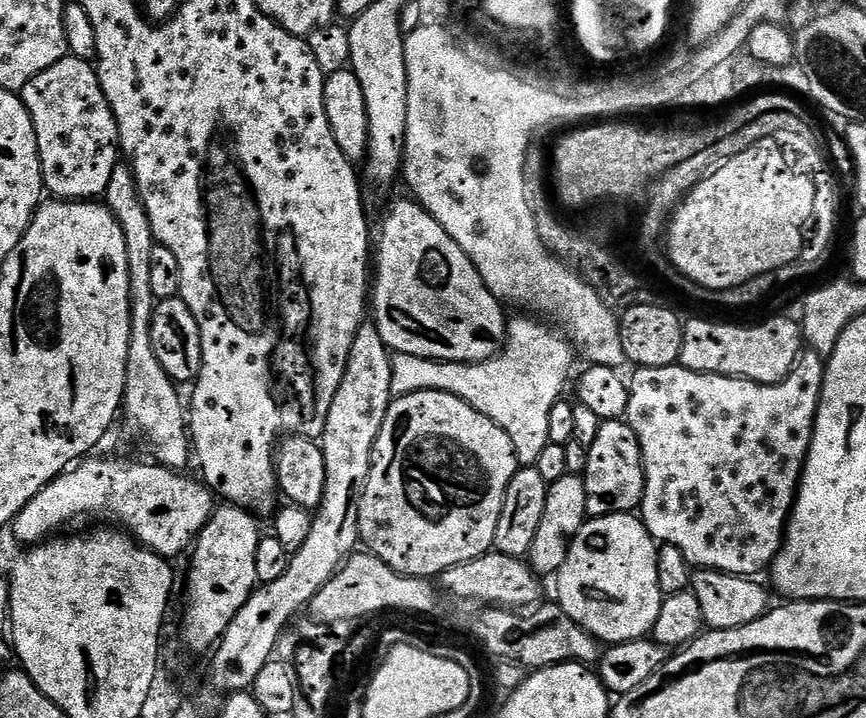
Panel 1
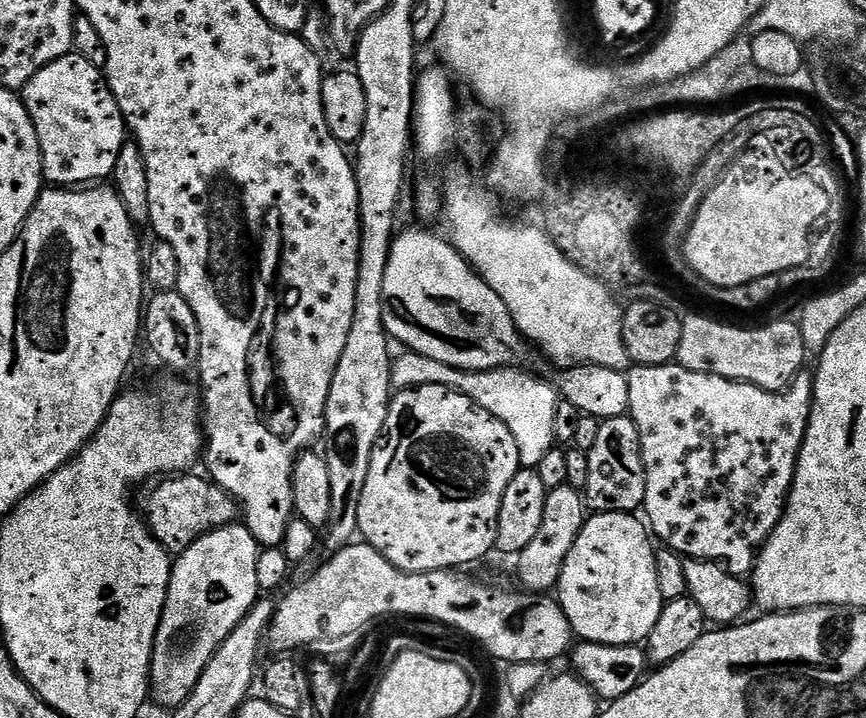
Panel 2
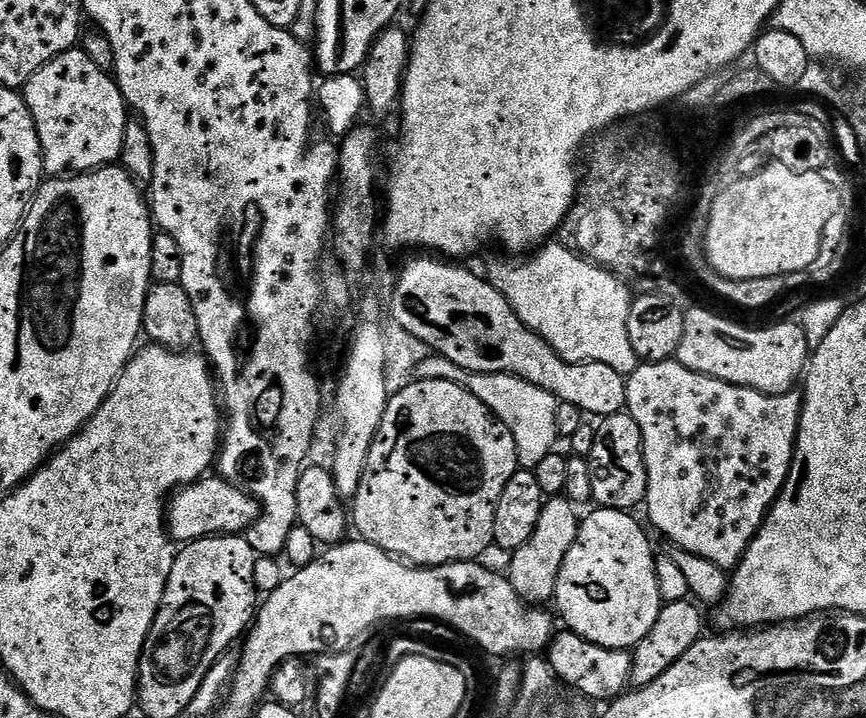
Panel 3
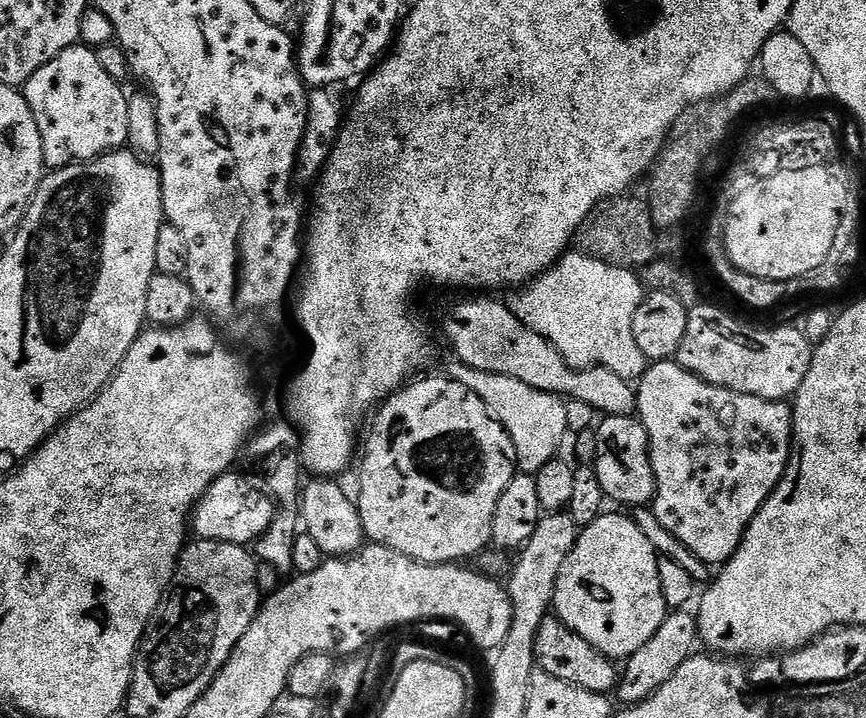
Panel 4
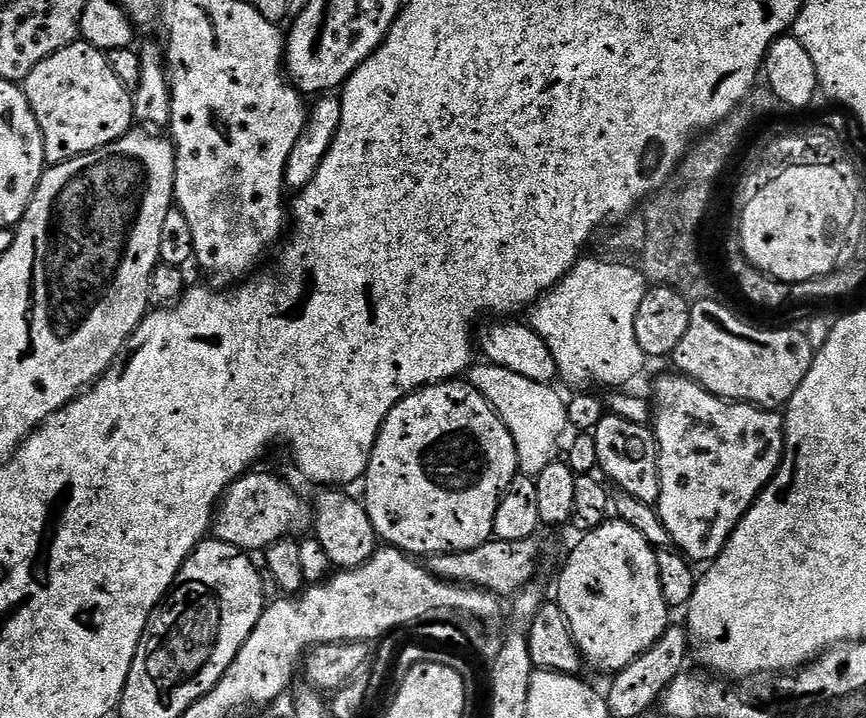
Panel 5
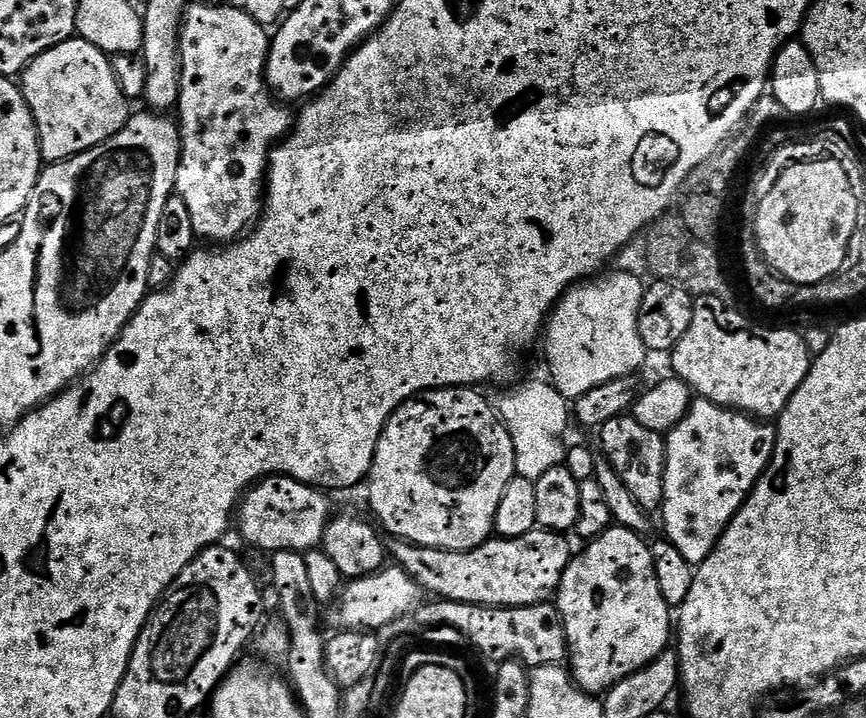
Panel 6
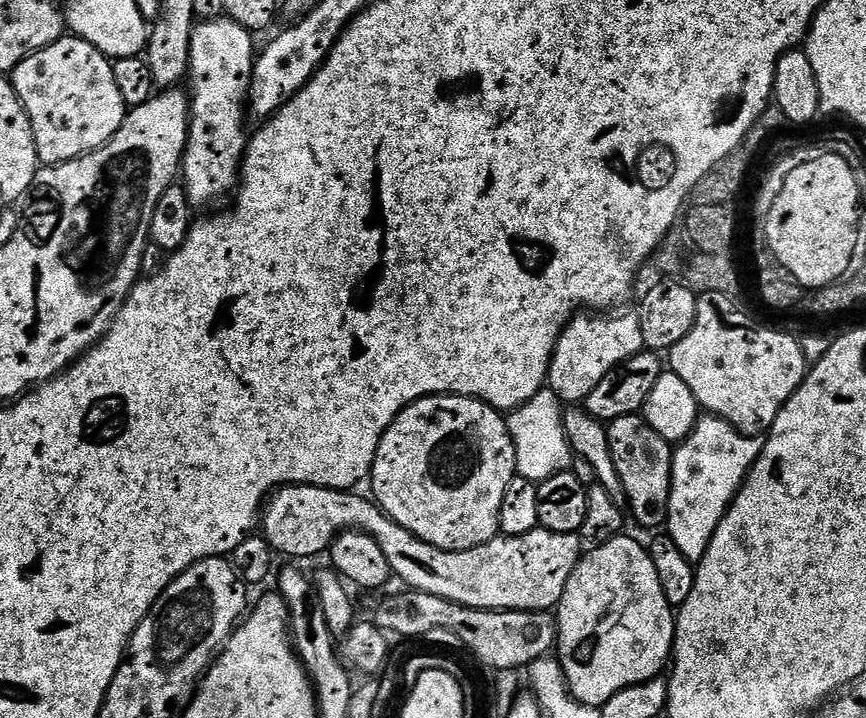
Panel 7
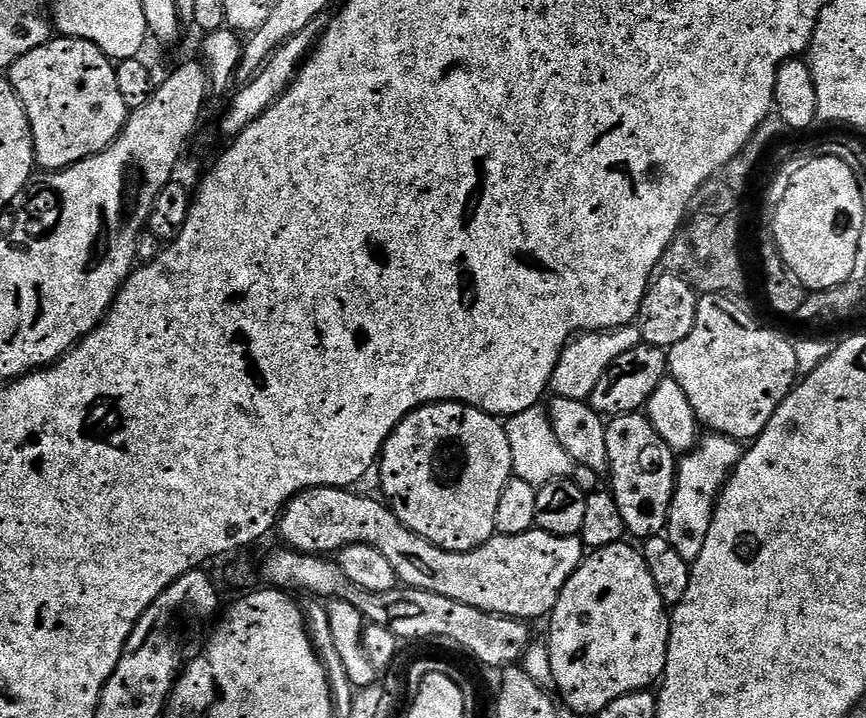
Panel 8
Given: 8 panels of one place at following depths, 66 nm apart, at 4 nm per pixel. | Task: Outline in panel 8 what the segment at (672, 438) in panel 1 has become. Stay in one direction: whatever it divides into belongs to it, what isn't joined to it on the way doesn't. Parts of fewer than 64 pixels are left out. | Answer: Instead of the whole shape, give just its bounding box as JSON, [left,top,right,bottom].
[666,434,742,562]

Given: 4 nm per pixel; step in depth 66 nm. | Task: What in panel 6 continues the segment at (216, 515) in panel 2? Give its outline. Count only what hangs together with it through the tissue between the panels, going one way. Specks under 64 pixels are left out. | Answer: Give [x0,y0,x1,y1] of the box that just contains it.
[238,476,334,554]

